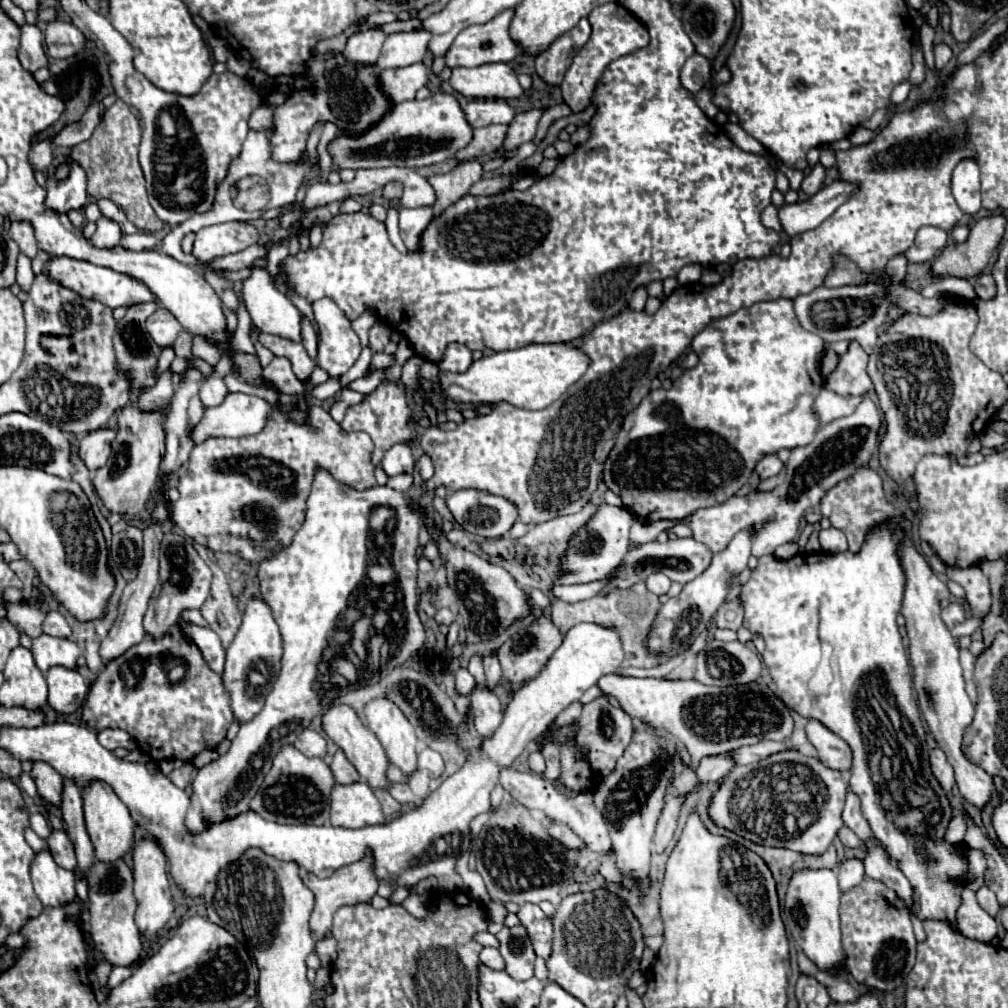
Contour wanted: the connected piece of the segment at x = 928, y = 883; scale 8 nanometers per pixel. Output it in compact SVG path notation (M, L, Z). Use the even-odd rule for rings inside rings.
M906 518L874 528L866 536L858 554L802 552L788 560L780 560L774 554L762 556L758 558L758 566L752 570L750 580L742 586L740 600L744 600L744 628L752 634L760 634L766 642L762 660L776 684L776 694L800 716L820 720L828 730L848 742L854 754L850 788L860 798L862 814L876 840L884 846L896 868L908 876L908 882L914 888L910 908L912 914L920 920L944 920L950 928L956 928L956 912L960 908L960 896L968 876L968 862L954 844L944 840L946 828L952 820L952 808L928 764L930 750L926 744L926 728L922 722L908 722L908 716L920 718L920 712L912 694L910 662L896 626L906 582L898 562L898 546L906 530L910 530L910 522ZM914 730L924 730L924 742L918 734L914 734Z

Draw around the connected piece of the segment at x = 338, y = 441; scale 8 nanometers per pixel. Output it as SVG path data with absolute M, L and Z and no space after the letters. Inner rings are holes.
M310 406L308 408L308 424L296 424L292 420L286 420L282 416L278 418L270 418L268 426L260 432L260 434L252 434L252 436L242 436L242 438L208 438L204 440L204 444L194 446L190 460L188 460L188 468L186 474L180 478L178 482L178 492L180 498L172 504L172 520L174 524L192 540L196 540L198 544L204 544L206 548L210 548L212 552L228 552L228 554L236 554L238 558L250 562L250 564L260 564L260 560L268 560L268 556L274 556L280 548L286 548L288 544L292 544L294 534L302 528L304 524L304 514L306 514L306 498L310 494L310 486L314 482L314 476L318 470L326 470L334 476L334 480L338 480L340 484L348 486L348 488L356 488L356 490L364 490L364 488L372 488L376 484L374 478L374 466L370 462L370 454L372 454L372 440L366 432L344 432L340 428L340 424L336 424L332 420L332 416L320 408L320 406Z

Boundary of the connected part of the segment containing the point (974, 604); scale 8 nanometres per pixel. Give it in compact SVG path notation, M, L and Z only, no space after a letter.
M978 564L968 568L948 568L946 574L950 580L956 580L966 590L966 602L970 608L970 616L962 624L956 624L956 628L952 628L952 636L970 636L974 630L980 628L980 620L984 620L992 604L988 578Z

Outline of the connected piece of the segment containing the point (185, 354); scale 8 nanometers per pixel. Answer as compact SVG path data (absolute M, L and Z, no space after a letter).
M182 330L182 332L178 334L178 338L176 338L174 346L172 346L178 358L188 358L188 360L194 358L194 354L192 354L192 338L194 338L194 336L192 336L188 330Z

